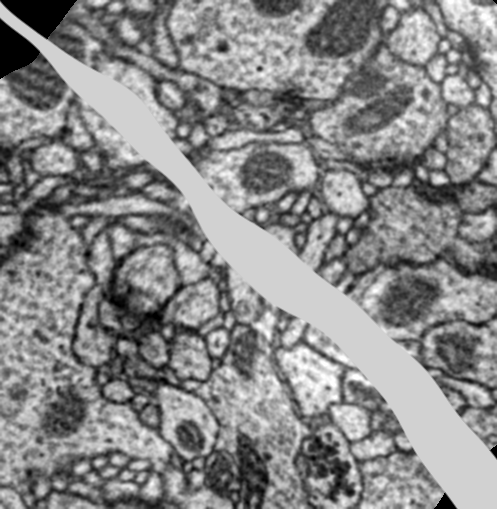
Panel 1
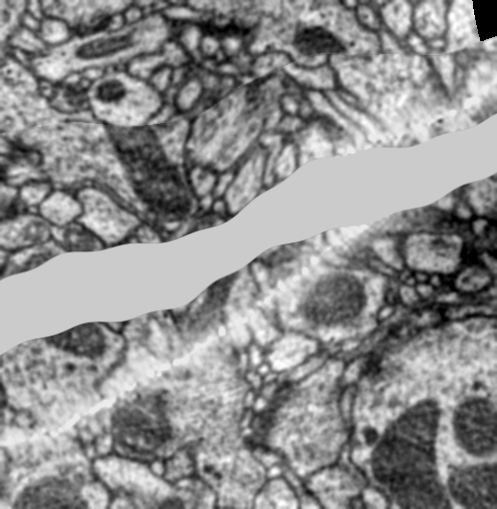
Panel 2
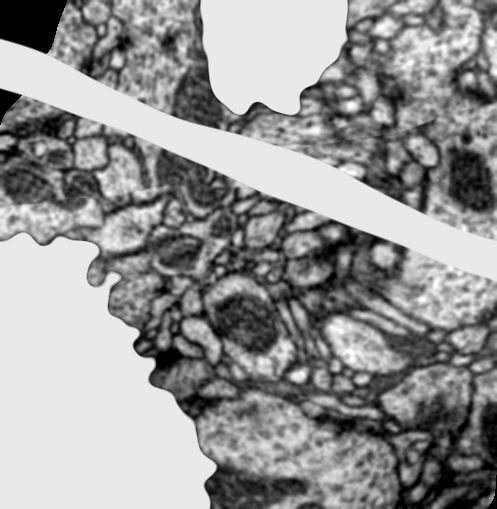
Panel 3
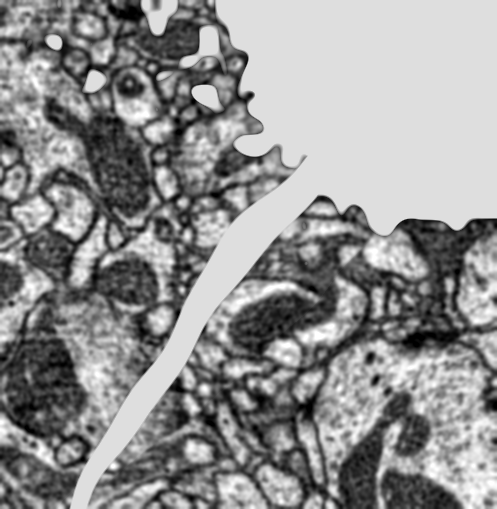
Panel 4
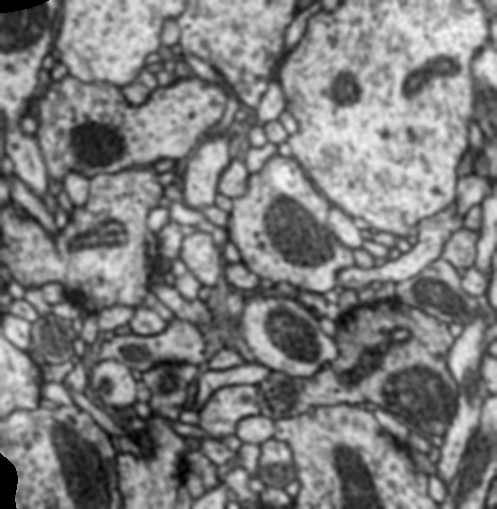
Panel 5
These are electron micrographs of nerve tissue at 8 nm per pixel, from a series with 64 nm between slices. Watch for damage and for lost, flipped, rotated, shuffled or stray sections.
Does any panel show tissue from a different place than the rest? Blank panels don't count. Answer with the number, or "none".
none

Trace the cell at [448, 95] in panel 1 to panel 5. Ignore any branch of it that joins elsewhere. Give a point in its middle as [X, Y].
[474, 282]

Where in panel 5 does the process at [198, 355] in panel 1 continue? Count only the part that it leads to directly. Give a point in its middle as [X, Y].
[104, 252]

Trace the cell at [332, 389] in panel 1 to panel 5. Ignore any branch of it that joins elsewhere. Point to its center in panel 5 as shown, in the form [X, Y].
[232, 402]

